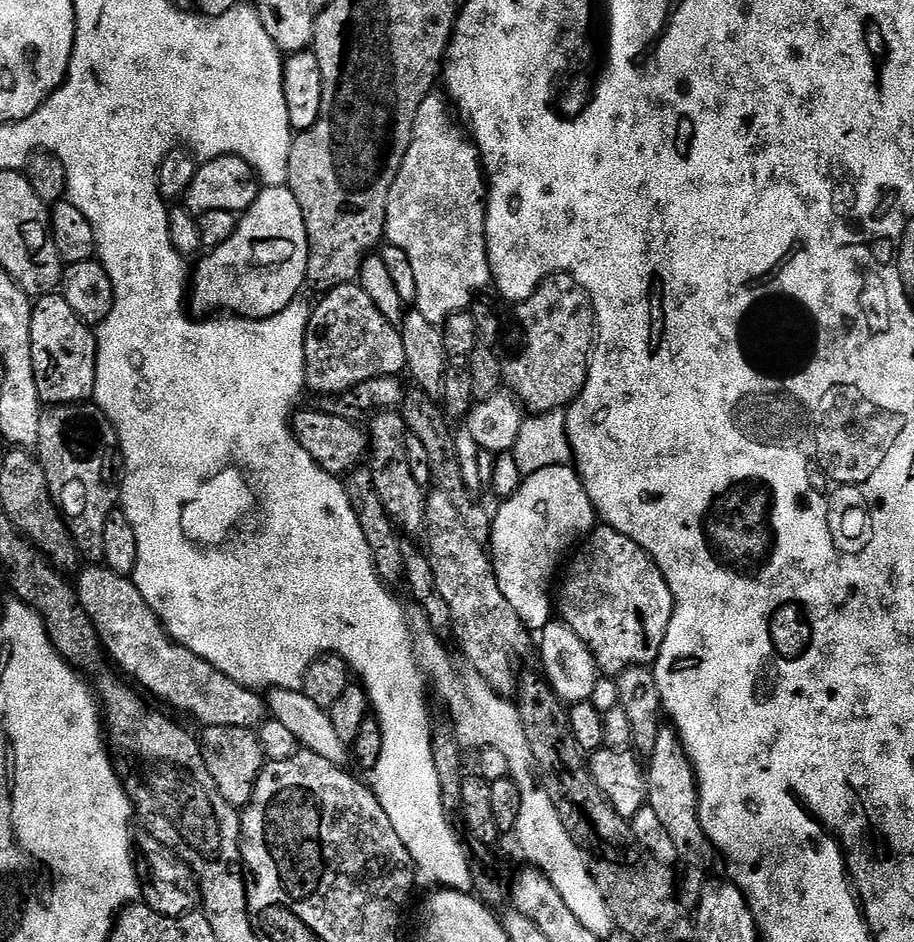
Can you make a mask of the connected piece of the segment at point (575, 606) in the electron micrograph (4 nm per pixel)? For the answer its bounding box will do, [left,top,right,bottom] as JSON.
[558,526,676,678]

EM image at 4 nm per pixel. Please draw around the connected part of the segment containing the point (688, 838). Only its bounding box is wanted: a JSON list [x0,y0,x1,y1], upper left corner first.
[646,726,714,909]

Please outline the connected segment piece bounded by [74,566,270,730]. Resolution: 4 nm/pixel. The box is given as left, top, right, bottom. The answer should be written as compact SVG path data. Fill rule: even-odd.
M107 566L86 568L74 580L82 608L90 614L105 653L114 664L116 659L115 667L125 668L141 689L146 688L158 699L201 720L204 726L242 726L256 730L269 719L265 697L257 689L226 678L222 670L210 666L210 662L198 658L198 654L169 636L160 616L142 598L135 579L114 574Z

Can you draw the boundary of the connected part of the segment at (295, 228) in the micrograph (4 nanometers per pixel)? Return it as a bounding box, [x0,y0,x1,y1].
[190,186,308,320]

